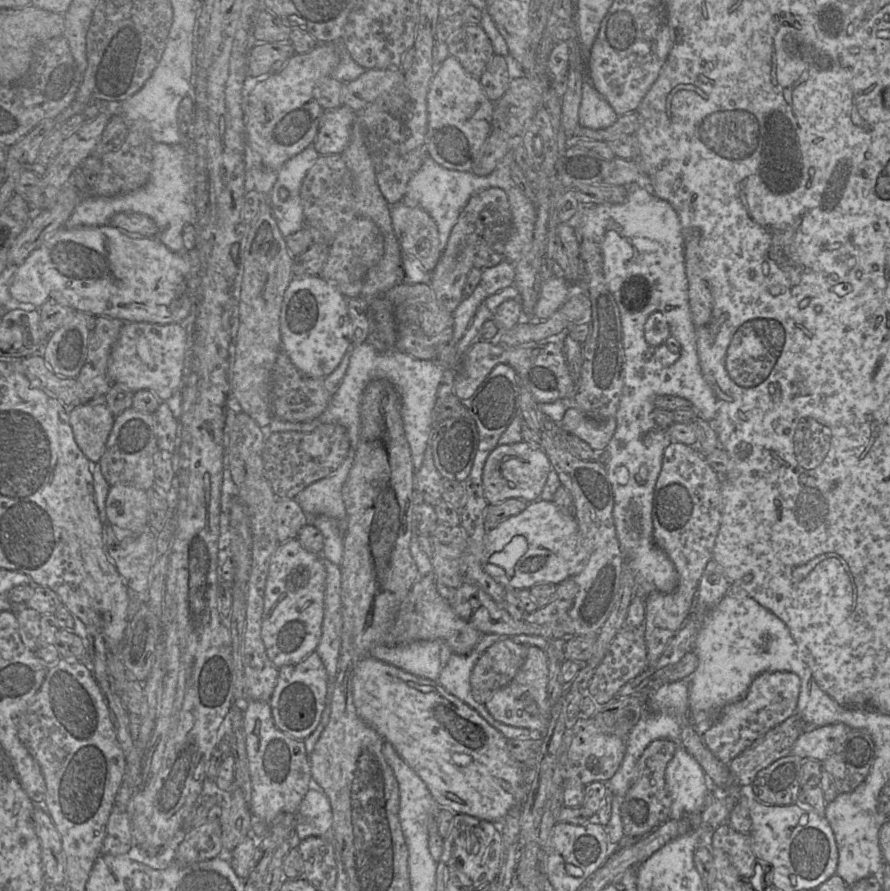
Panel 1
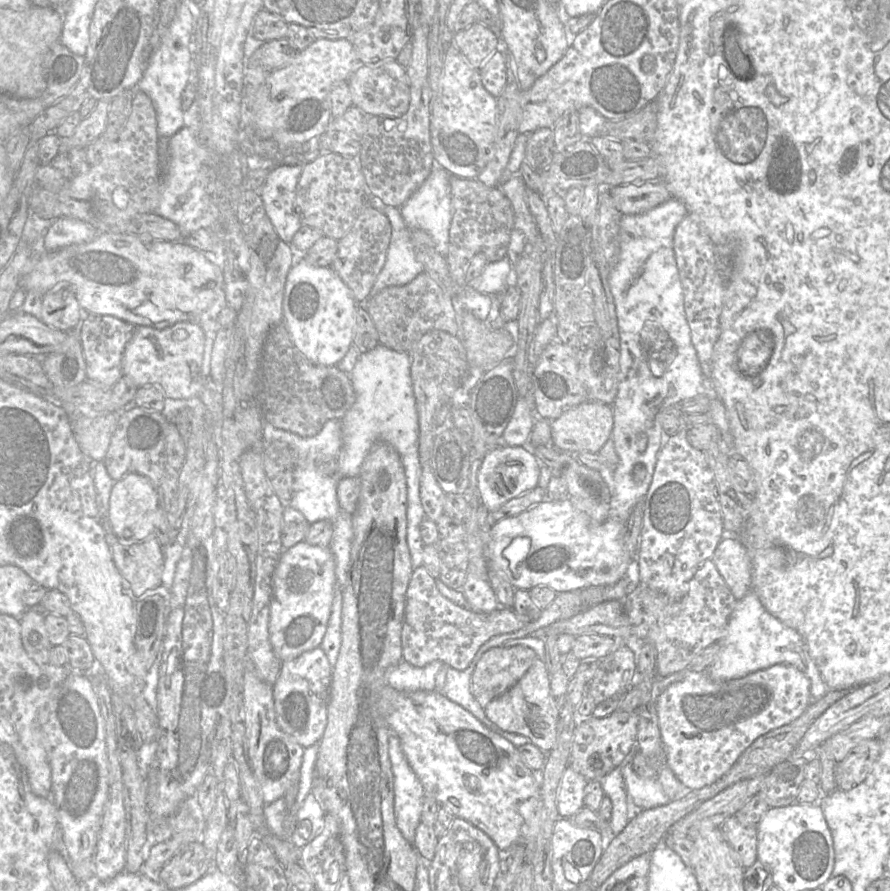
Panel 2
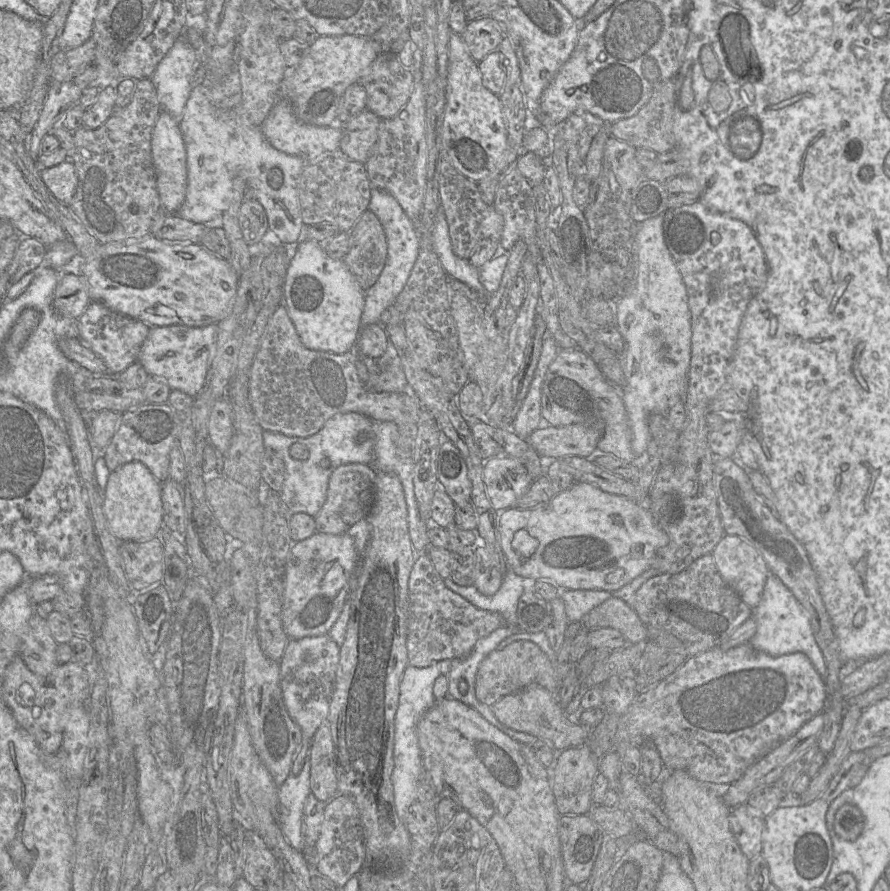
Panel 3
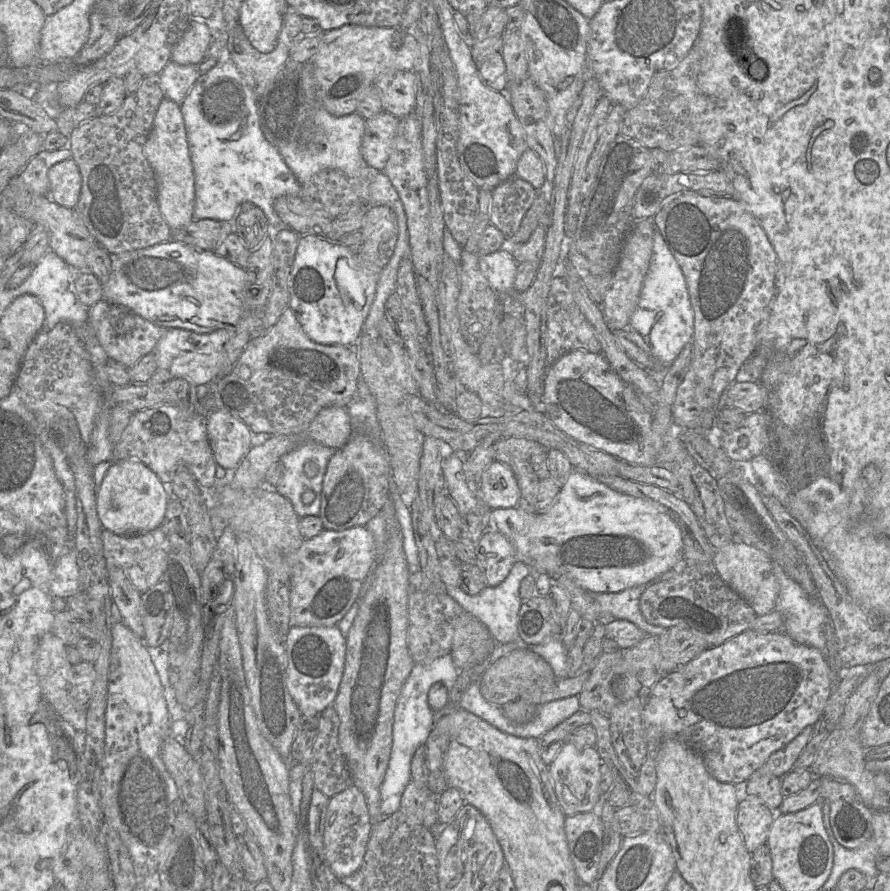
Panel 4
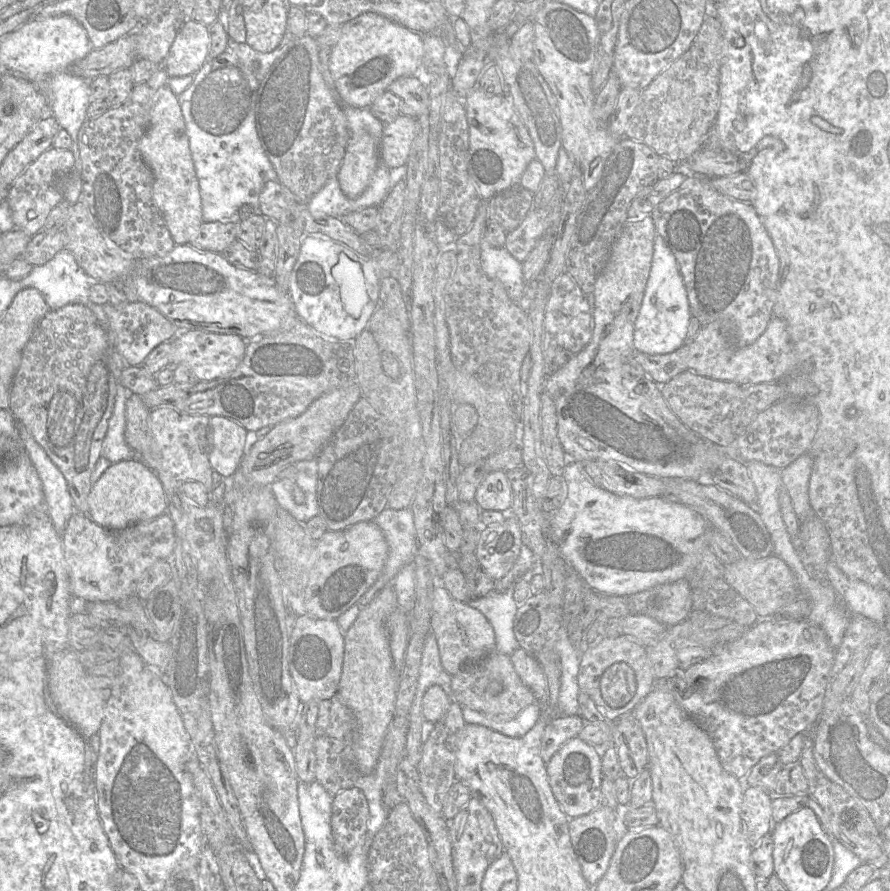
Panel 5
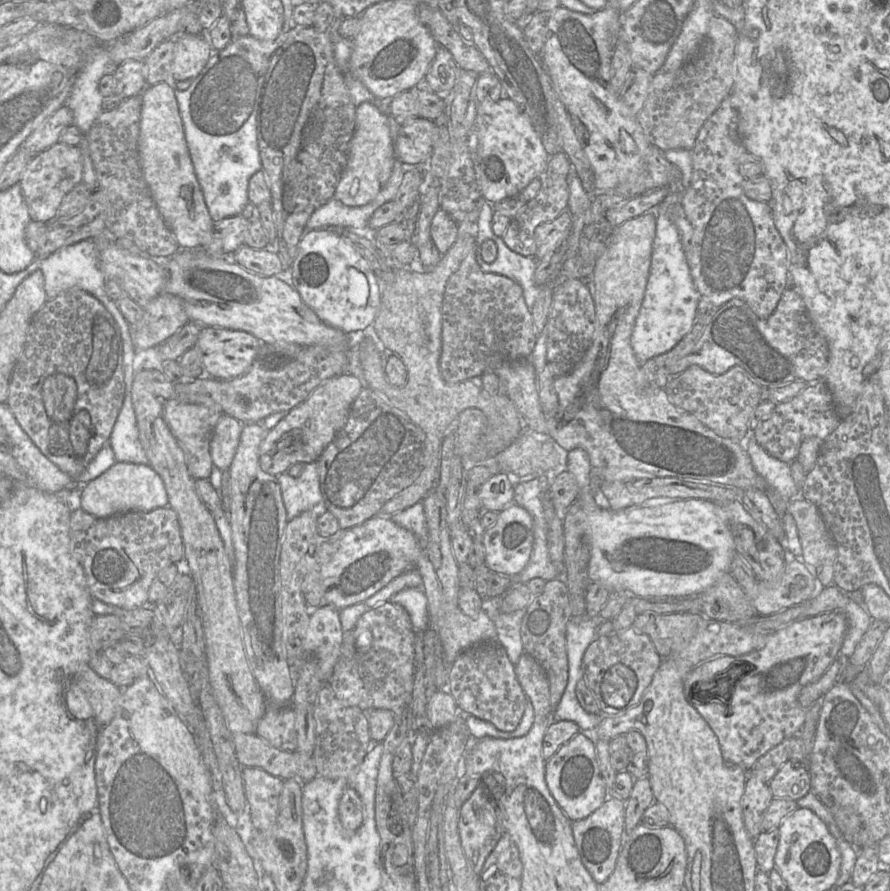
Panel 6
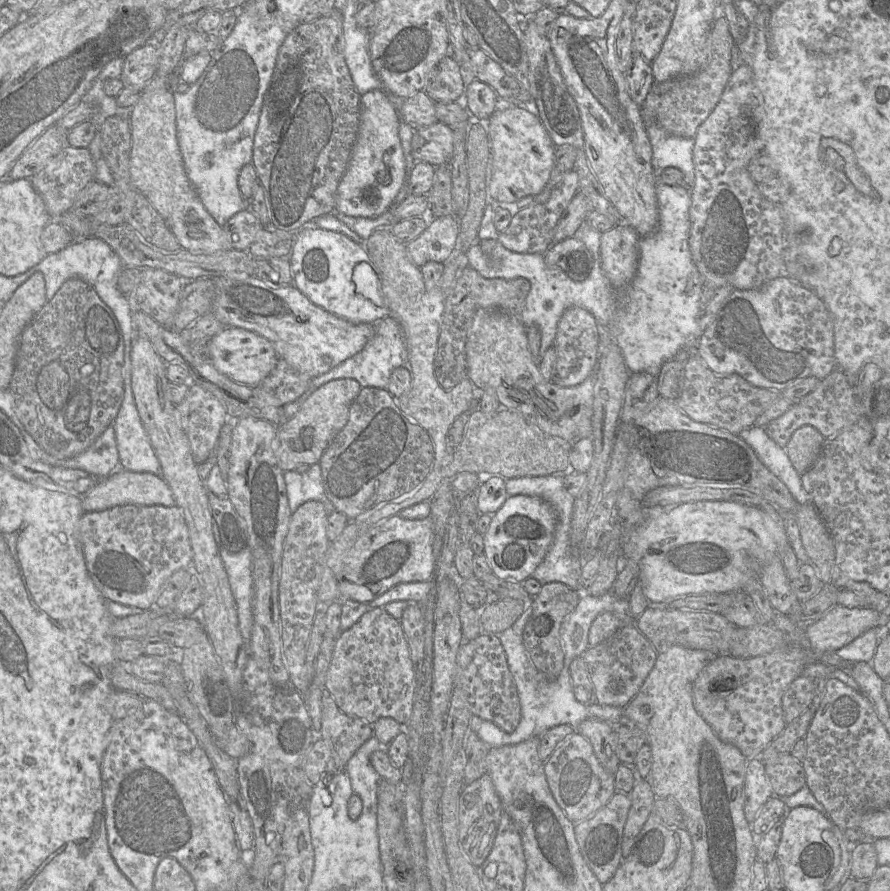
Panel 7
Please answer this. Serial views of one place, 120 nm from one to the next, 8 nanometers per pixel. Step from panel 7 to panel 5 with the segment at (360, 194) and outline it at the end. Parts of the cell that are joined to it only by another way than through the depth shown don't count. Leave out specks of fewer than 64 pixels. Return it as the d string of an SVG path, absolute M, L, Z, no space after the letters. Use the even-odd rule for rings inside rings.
M365 130L350 134L337 174L339 186L346 197L358 197L369 185L380 162L378 147Z

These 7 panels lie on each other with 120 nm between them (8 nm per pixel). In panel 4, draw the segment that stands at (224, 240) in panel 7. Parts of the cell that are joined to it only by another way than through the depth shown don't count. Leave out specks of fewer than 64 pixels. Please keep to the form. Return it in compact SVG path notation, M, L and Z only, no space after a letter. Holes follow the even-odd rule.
M161 100L143 152L155 173L159 209L170 230L188 225L193 221L195 177L181 107L174 101Z

